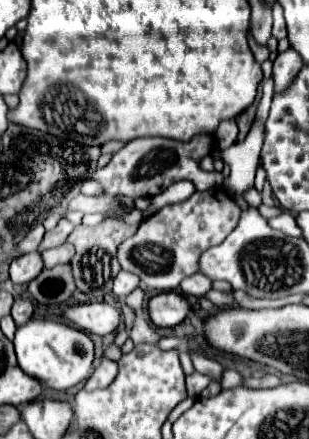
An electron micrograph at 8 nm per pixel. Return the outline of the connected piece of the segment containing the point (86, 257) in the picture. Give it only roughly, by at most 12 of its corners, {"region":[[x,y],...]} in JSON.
{"region":[[105,220],[77,226],[71,270],[91,302],[111,294],[117,246],[139,226]]}

